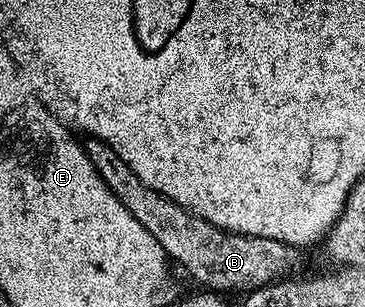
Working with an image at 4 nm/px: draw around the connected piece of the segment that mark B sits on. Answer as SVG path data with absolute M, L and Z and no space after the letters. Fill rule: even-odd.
M88 138L83 141L84 152L90 158L95 168L113 184L116 192L124 195L125 202L130 202L130 207L138 210L141 218L146 218L149 226L154 226L162 239L168 243L170 250L174 250L181 258L186 258L189 266L194 266L194 271L207 280L212 280L217 290L224 288L244 288L243 290L255 290L271 283L288 264L289 245L271 240L270 238L258 238L247 236L241 232L226 232L223 228L214 226L201 216L188 212L181 204L166 198L158 190L152 190L114 154L114 150L104 140Z

